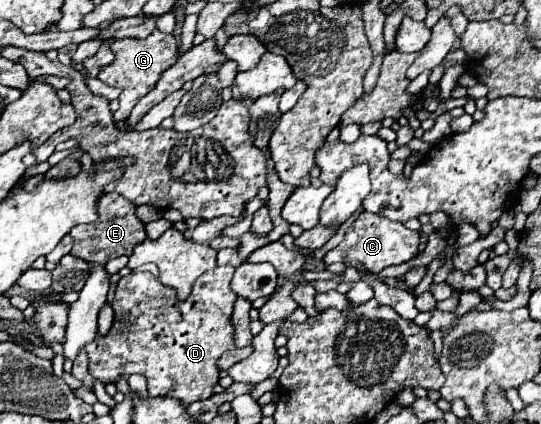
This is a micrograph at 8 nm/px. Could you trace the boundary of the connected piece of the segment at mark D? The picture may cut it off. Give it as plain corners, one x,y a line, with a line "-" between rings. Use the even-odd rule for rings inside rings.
216,266
204,272
192,286
192,292
186,300
178,300
176,292
158,282
150,272
128,274
120,278
116,286
116,296
112,302
114,308
114,324
108,336
98,336
94,342
86,346
88,354
88,372
102,380
104,384
115,383
124,374
142,372
148,378
148,394
150,396
170,396
180,400
186,408
196,400
206,400
214,394
214,386
220,380
220,368
216,366
222,352
234,346
234,326
232,326
232,308
236,302
236,294
230,290
234,268
232,266

